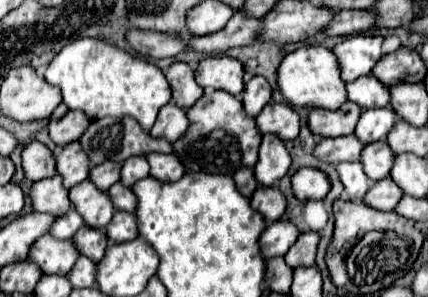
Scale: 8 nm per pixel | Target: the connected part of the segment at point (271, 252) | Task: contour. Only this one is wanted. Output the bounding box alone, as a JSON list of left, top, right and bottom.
[259,219,299,259]

